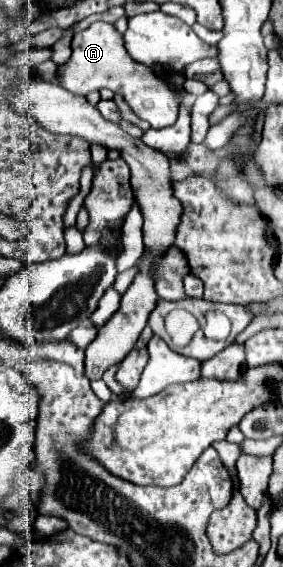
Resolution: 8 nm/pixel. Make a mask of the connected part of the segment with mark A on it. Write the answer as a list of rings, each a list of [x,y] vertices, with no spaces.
[[[96,21],[88,29],[80,31],[72,39],[72,57],[66,65],[58,67],[58,79],[64,89],[76,95],[88,95],[92,91],[100,89],[112,89],[114,93],[122,95],[126,103],[132,107],[132,111],[148,121],[154,129],[168,127],[176,121],[178,111],[172,111],[174,105],[178,105],[178,97],[174,95],[172,87],[168,87],[166,81],[158,79],[150,67],[136,63],[126,47],[124,39],[118,33],[118,29],[112,23]]]

